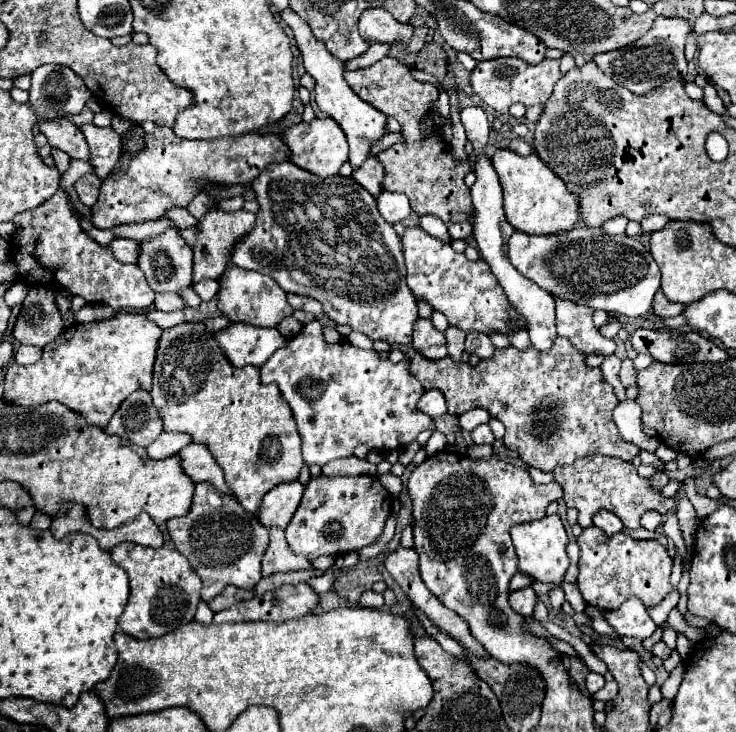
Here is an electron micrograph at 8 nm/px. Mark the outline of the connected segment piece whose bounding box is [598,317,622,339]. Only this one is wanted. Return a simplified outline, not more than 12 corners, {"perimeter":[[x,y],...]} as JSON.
{"perimeter":[[610,317],[598,331],[604,337],[618,335],[620,323],[614,317]]}

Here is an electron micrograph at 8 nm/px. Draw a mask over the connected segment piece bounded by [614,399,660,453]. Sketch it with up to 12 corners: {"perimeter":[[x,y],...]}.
{"perimeter":[[622,401],[614,409],[614,423],[624,441],[656,451],[657,438],[642,431],[640,405]]}

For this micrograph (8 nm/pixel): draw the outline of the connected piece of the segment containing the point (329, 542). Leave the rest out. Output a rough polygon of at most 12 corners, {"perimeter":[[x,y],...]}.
{"perimeter":[[312,477],[286,527],[306,559],[380,537],[378,477]]}

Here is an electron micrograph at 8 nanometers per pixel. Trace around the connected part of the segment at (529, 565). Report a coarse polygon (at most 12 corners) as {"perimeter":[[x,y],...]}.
{"perimeter":[[558,515],[510,529],[520,573],[562,583],[570,561]]}

